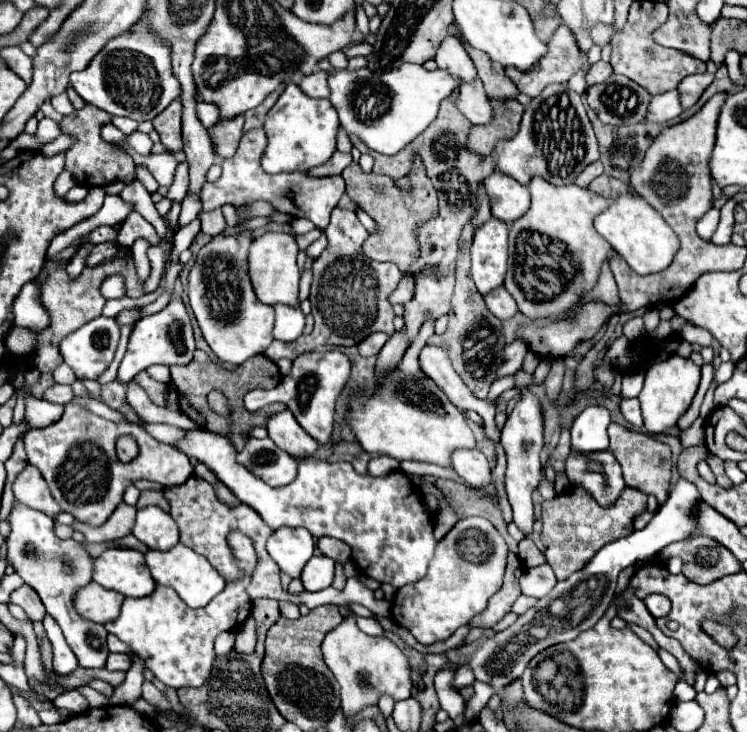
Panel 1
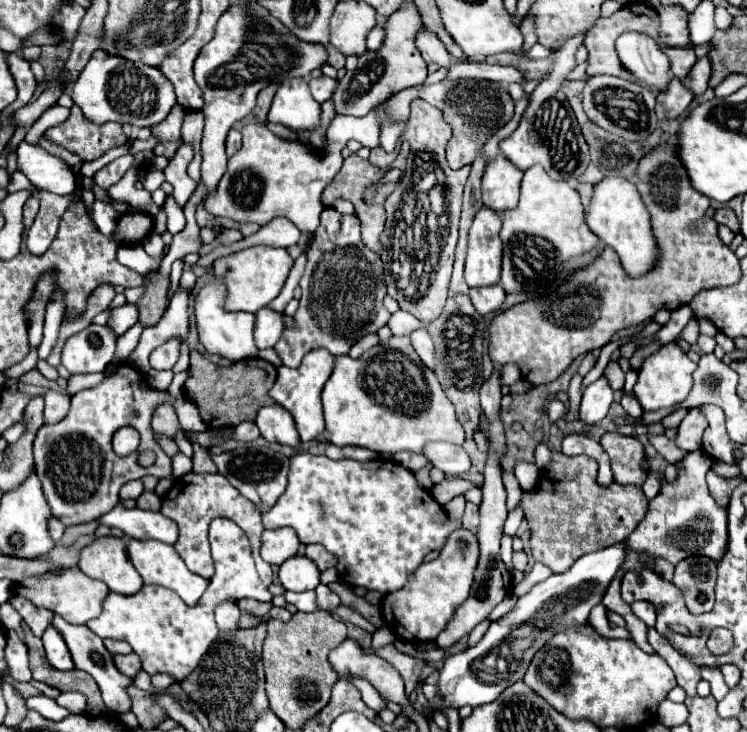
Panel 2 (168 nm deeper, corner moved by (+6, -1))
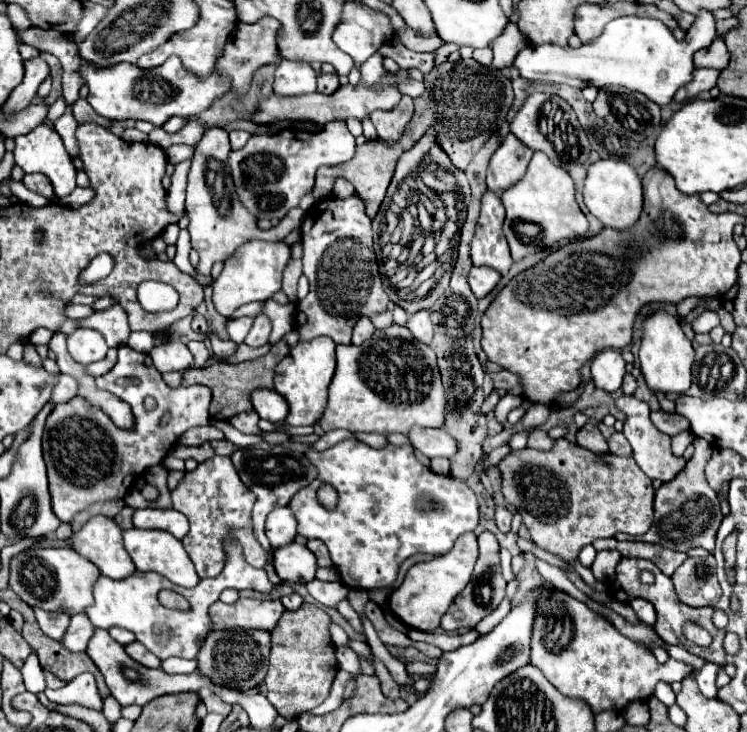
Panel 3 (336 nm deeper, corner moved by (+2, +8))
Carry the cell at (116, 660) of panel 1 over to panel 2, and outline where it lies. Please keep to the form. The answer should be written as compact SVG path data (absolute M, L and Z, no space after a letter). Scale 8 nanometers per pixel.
M127 654L127 656L113 656L115 660L115 666L121 674L133 678L137 674L137 670L141 668L141 660L137 654Z

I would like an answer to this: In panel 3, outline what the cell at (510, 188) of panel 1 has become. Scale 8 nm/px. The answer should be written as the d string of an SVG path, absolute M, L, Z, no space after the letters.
M509 133L499 149L493 153L487 167L487 187L495 193L503 193L525 175L533 151L523 145L513 133Z

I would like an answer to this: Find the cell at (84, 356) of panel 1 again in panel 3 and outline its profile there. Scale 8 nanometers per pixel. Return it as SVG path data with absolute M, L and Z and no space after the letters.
M75 329L69 337L67 337L67 349L71 353L71 357L81 363L81 365L89 365L93 361L99 361L107 355L107 343L103 339L103 335L99 331L93 329Z

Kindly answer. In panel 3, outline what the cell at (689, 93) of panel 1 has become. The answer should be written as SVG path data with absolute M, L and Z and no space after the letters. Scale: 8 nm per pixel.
M713 41L708 48L697 51L693 61L697 67L713 67L721 71L729 65L729 51L724 41Z

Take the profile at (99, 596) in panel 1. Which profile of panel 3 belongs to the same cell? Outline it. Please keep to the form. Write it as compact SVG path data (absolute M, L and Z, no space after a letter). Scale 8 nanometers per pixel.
M71 547L29 549L11 559L9 587L31 607L37 605L43 611L63 611L67 615L75 615L93 603L93 585L99 575L99 569Z

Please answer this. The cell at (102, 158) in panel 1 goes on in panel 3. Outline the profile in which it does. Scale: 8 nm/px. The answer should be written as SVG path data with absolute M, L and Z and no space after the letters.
M85 99L75 101L75 105L73 105L73 115L75 115L75 119L77 119L79 125L83 125L83 123L87 123L87 121L93 121L93 123L97 123L97 125L109 125L109 123L111 123L109 119L97 115L97 113L91 109L91 105L87 105Z

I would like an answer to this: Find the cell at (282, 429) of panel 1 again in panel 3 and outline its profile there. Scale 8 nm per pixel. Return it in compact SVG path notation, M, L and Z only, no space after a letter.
M255 389L251 393L251 403L259 417L271 423L283 421L283 417L289 413L287 401L275 389Z

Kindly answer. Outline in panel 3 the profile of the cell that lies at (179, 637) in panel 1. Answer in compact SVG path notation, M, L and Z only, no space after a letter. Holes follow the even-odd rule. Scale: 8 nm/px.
M231 539L225 541L225 553L227 553L227 565L221 571L221 575L217 575L213 579L201 579L193 589L173 585L171 581L167 581L165 577L161 577L157 573L135 571L133 575L119 579L119 581L101 575L97 579L97 583L93 585L95 601L89 609L85 609L85 613L91 619L91 623L99 629L123 627L123 629L133 631L137 641L143 643L149 651L153 651L153 655L157 655L159 659L167 659L167 657L195 659L199 653L197 639L209 631L207 609L211 603L215 603L219 599L223 589L237 589L237 591L255 589L255 591L267 593L275 587L267 579L267 573L263 569L255 569L243 559L241 547L235 541L231 541ZM161 589L171 589L175 593L181 593L191 603L191 609L189 611L175 611L175 609L163 607L157 601L157 593Z

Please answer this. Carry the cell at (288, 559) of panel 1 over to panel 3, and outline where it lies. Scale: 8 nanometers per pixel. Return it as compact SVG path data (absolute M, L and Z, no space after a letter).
M277 507L269 513L265 523L265 533L271 541L271 547L277 549L281 545L287 545L297 535L297 521L289 507Z

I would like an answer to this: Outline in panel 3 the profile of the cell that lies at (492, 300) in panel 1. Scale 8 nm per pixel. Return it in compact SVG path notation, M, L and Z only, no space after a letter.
M473 267L469 271L469 285L477 299L483 299L489 291L493 291L495 285L499 283L499 279L501 279L501 275L489 267Z

